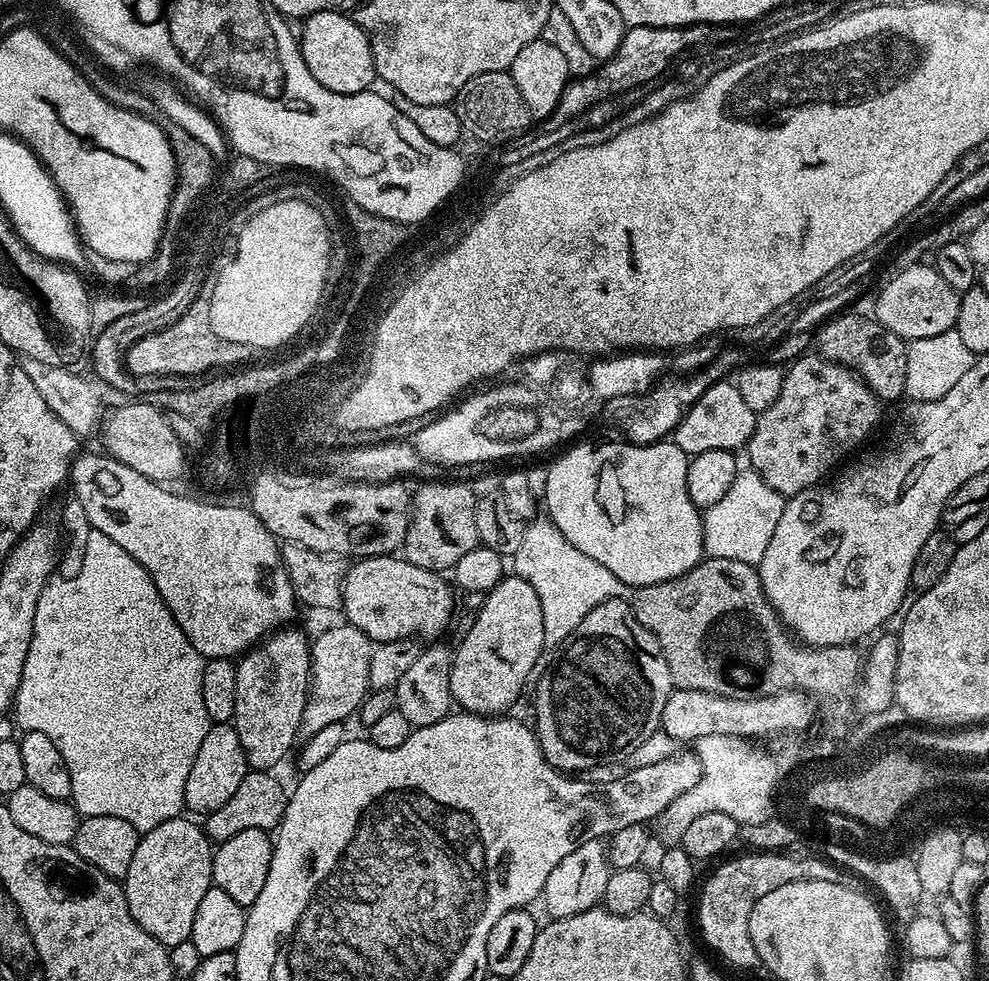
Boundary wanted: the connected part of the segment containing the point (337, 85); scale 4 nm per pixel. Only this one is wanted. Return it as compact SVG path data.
M322 10L303 17L301 28L298 28L300 53L310 66L310 74L326 86L326 90L334 90L338 94L358 94L367 92L377 83L374 58L370 54L368 33L356 25L355 19L344 12Z

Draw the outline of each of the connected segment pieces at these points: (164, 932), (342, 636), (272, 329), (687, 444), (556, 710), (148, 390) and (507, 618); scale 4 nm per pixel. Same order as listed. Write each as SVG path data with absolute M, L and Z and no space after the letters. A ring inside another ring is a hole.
M183 815L162 822L162 826L154 826L154 830L143 833L134 850L134 859L130 861L130 870L126 870L122 881L126 894L126 906L130 906L130 914L134 914L134 922L150 934L167 949L178 946L178 942L192 939L194 930L194 913L202 902L206 890L214 887L212 883L213 841L208 839L208 833L199 823L184 820Z
M339 622L328 628L317 640L311 641L312 650L312 683L306 702L306 710L302 710L301 733L305 737L318 734L326 726L334 726L347 721L347 716L357 715L360 703L368 695L370 687L370 658L373 641L369 640L362 630L353 624Z
M307 200L282 201L266 206L262 214L254 214L241 228L236 240L236 257L223 265L224 278L216 288L212 301L212 325L230 342L259 347L261 344L277 345L292 340L301 325L311 317L322 298L326 282L328 255L332 253L328 224L320 210Z
M720 380L706 394L702 394L682 418L674 433L674 442L689 457L702 454L706 450L726 450L736 452L743 449L754 434L758 413L746 406L742 394L738 394L735 383Z
M609 598L594 606L560 644L535 684L536 741L550 766L564 774L571 773L571 768L587 770L602 763L623 761L635 754L642 742L653 739L661 731L662 710L674 690L670 666L658 638L638 622L631 603L624 598Z
M184 268L180 278L165 296L160 296L157 300L149 299L142 310L137 310L135 314L125 314L123 318L117 318L111 326L106 326L106 330L95 333L90 353L90 368L96 371L95 379L101 385L109 384L116 392L125 392L128 396L140 395L136 396L140 398L151 398L158 390L194 390L197 381L190 376L135 376L128 369L130 346L166 326L174 326L174 322L178 322L178 318L182 318L182 314L190 310L190 306L203 290L205 279L200 277L200 272L189 272Z
M508 574L483 597L484 605L468 628L464 641L455 645L450 670L453 701L476 716L499 716L524 692L533 679L536 663L545 655L542 605L538 593L523 577Z

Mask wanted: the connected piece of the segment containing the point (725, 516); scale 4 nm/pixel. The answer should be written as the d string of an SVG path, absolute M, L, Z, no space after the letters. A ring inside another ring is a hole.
M753 470L737 471L734 486L730 486L726 495L703 513L705 557L730 558L730 562L758 566L782 518L785 503L786 497L778 494L778 490L767 484L759 473Z

